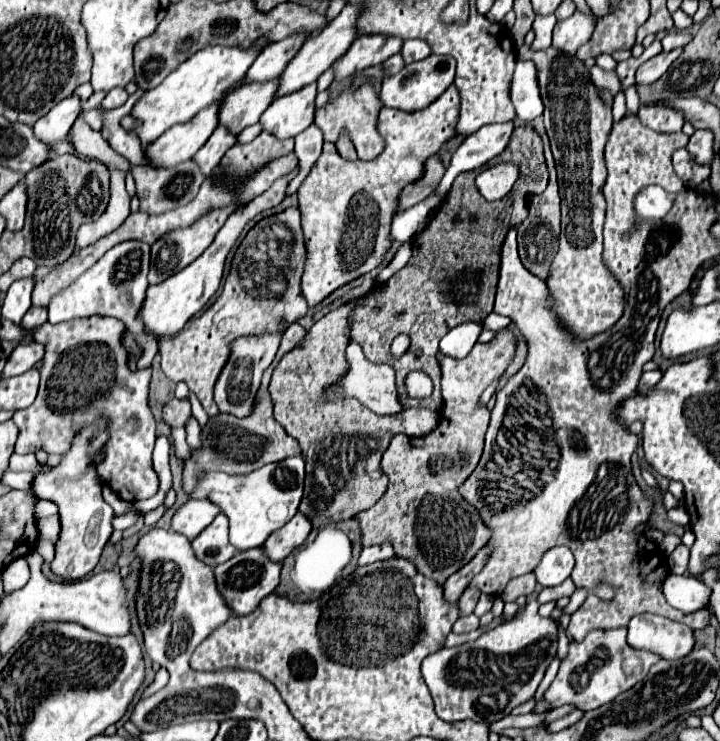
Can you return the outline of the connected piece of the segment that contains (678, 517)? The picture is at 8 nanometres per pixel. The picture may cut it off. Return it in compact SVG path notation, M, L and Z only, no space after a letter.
M677 507L677 509L671 509L669 511L669 519L681 527L687 527L689 525L689 515L685 511L685 507Z

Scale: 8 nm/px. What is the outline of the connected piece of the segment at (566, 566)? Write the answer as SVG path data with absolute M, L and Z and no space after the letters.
M553 547L543 555L541 563L535 569L537 583L543 587L555 587L571 575L573 565L575 557L569 547Z

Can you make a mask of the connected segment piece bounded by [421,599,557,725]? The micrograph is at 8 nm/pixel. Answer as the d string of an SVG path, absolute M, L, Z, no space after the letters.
M529 599L527 607L513 621L483 633L477 641L459 647L443 647L427 655L421 663L421 673L439 719L447 723L471 719L489 725L507 717L511 709L535 695L555 653L557 625L539 615L537 599Z

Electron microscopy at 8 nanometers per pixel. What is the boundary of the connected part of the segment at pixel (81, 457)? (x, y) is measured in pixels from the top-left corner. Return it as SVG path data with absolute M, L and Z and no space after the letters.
M97 419L95 423L79 429L75 435L71 449L61 457L59 465L49 473L41 473L33 481L33 491L39 499L53 501L59 507L61 533L55 543L55 559L51 561L51 573L61 579L77 581L91 573L101 557L103 547L111 537L111 521L113 509L103 501L101 489L103 481L99 479L95 467L105 459L105 445L109 433L105 429L107 419Z

